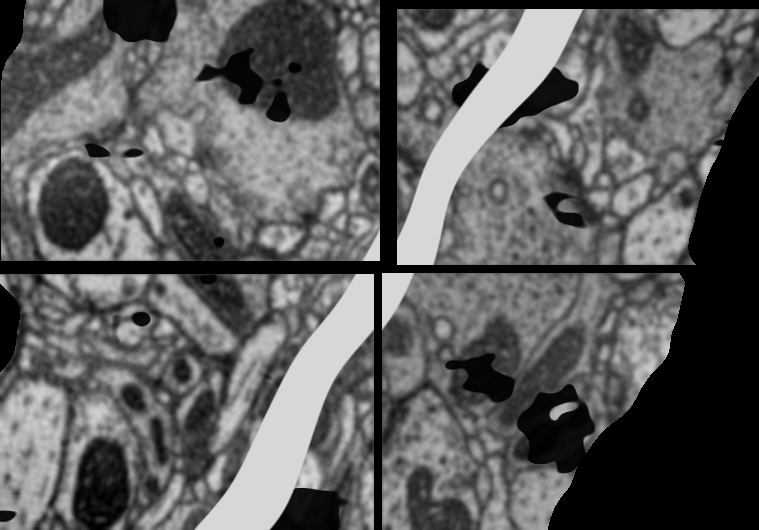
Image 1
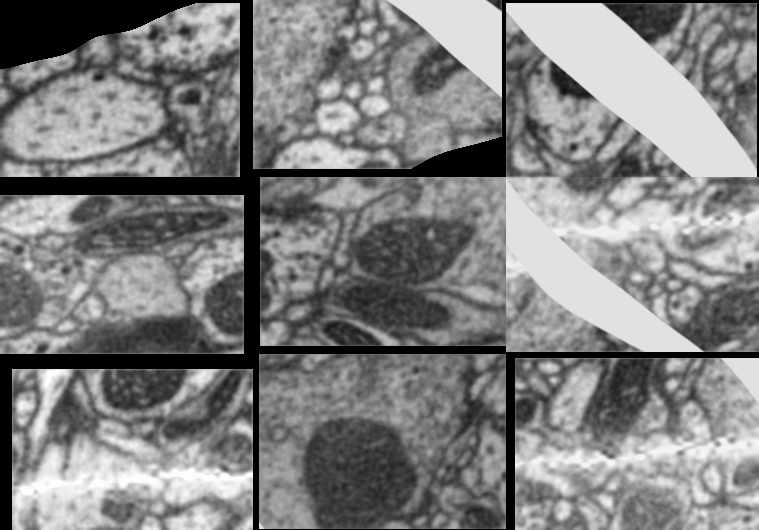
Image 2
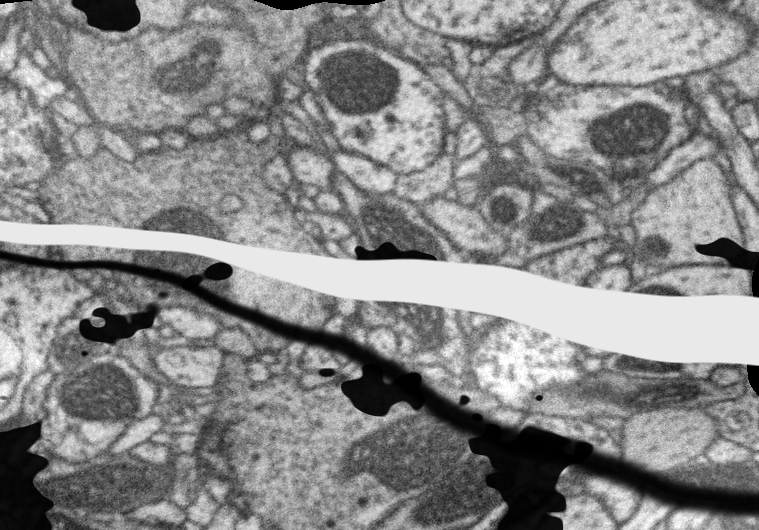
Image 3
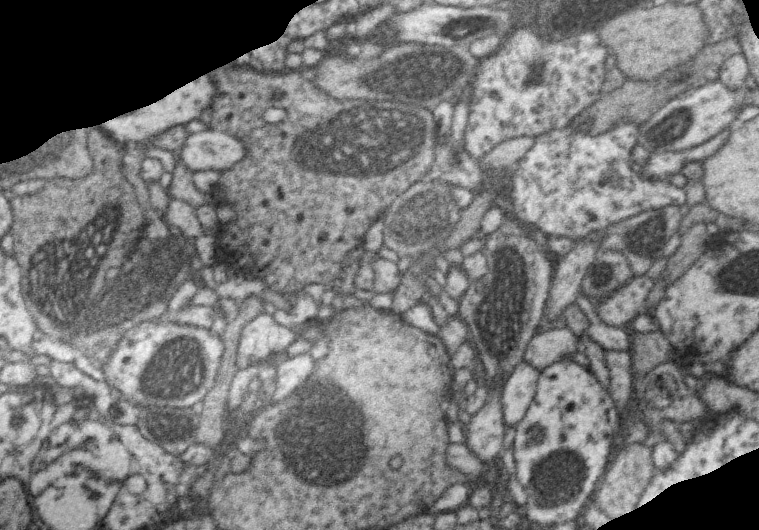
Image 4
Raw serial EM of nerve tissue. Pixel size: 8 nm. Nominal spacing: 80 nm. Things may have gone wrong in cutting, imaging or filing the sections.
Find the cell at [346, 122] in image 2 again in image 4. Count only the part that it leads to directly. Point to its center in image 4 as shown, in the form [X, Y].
[219, 149]

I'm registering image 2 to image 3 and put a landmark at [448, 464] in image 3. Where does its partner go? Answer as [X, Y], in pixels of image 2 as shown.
[386, 272]

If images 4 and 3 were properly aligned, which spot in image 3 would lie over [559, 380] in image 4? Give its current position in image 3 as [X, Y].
[414, 157]

